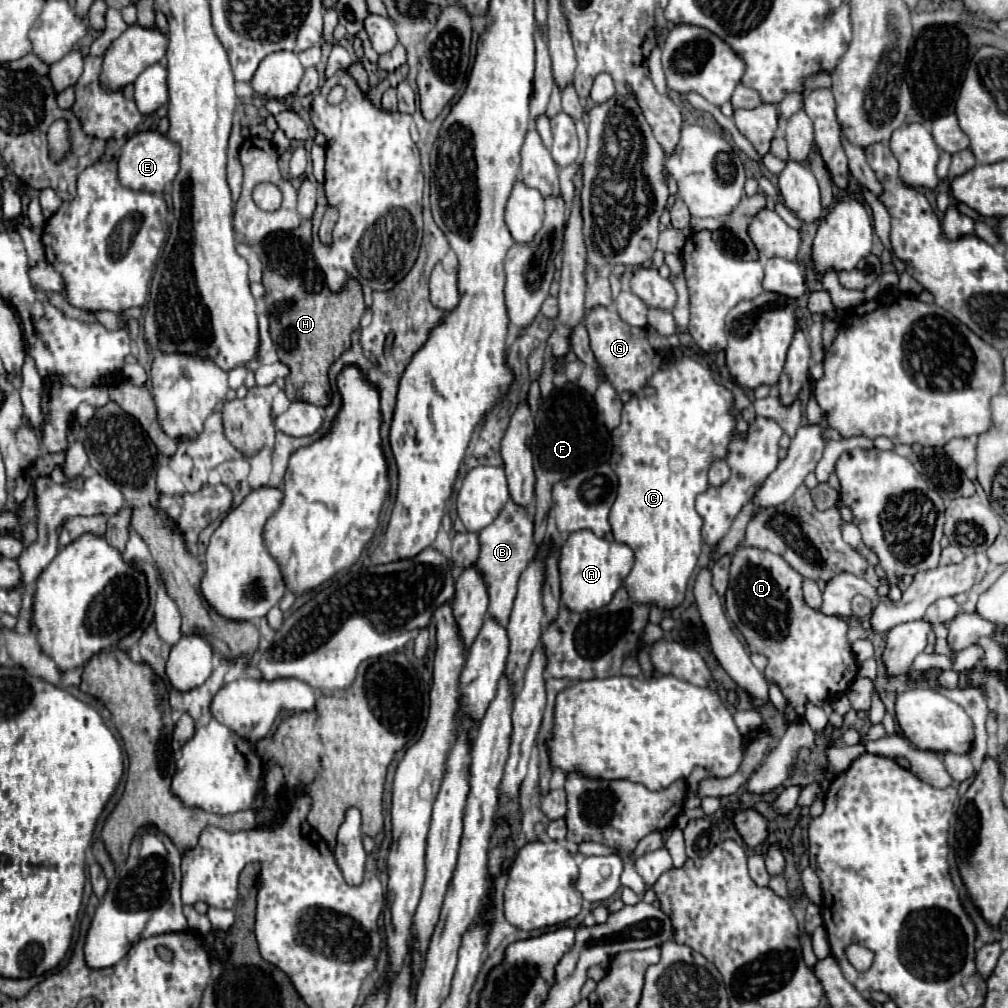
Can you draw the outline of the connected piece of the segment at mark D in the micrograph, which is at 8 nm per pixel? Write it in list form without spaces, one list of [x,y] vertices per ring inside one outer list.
[[[740,546],[732,556],[730,576],[732,578],[724,596],[726,614],[734,622],[736,630],[744,636],[748,650],[768,658],[764,676],[770,684],[776,684],[782,690],[794,712],[804,716],[808,702],[822,708],[832,698],[842,696],[858,674],[858,662],[852,652],[852,644],[848,642],[848,620],[842,620],[840,616],[824,616],[820,610],[810,608],[802,596],[802,576],[778,554]]]

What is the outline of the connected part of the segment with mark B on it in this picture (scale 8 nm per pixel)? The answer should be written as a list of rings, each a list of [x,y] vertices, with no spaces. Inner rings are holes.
[[[512,500],[506,502],[500,516],[486,528],[478,532],[480,540],[480,556],[476,560],[476,570],[484,576],[484,582],[488,586],[488,616],[494,618],[500,626],[508,624],[512,604],[516,598],[516,588],[520,580],[520,572],[528,568],[528,560],[536,554],[534,540],[532,540],[534,524],[528,516],[528,510],[522,506],[516,506]]]

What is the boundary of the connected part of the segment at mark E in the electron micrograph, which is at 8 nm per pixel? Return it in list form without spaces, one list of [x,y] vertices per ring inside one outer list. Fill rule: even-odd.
[[[154,130],[136,132],[120,148],[120,158],[118,158],[120,184],[124,184],[124,188],[132,188],[132,190],[164,192],[172,184],[172,180],[178,172],[178,158],[180,158],[178,144],[170,142],[160,132],[154,132]]]

